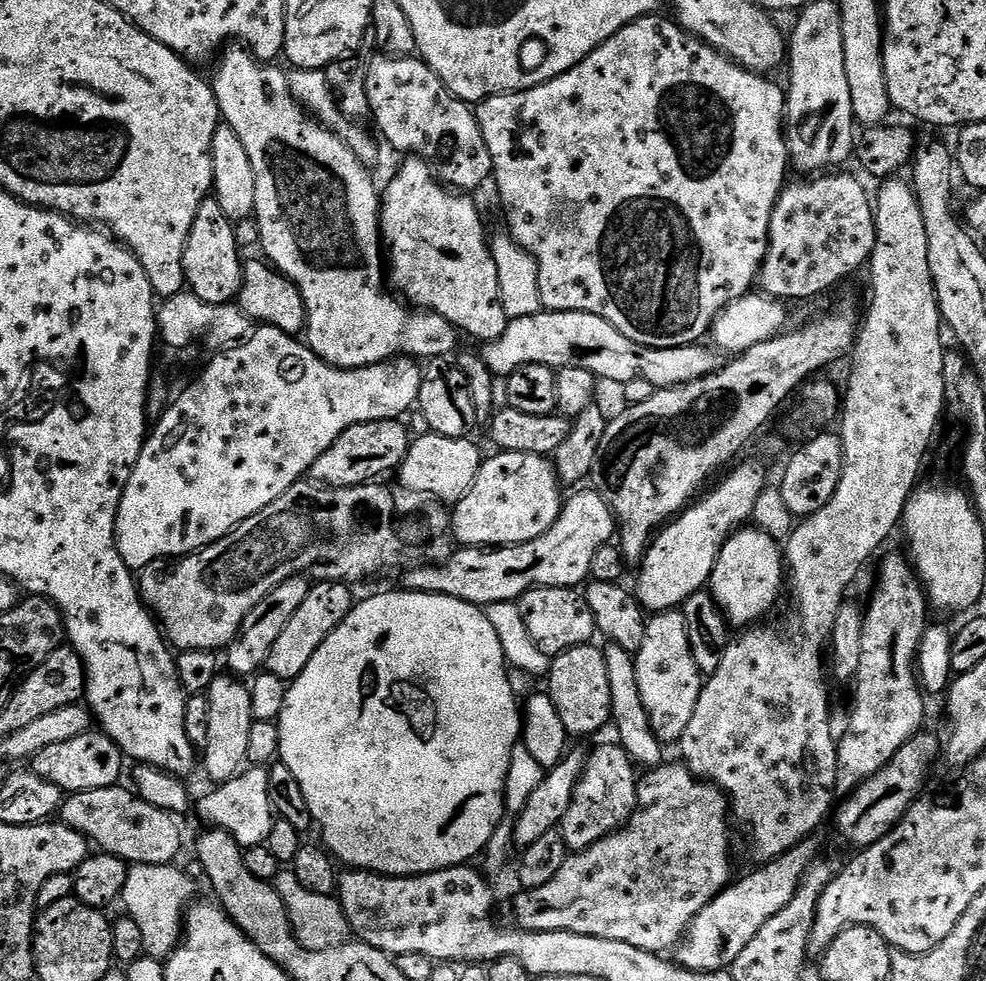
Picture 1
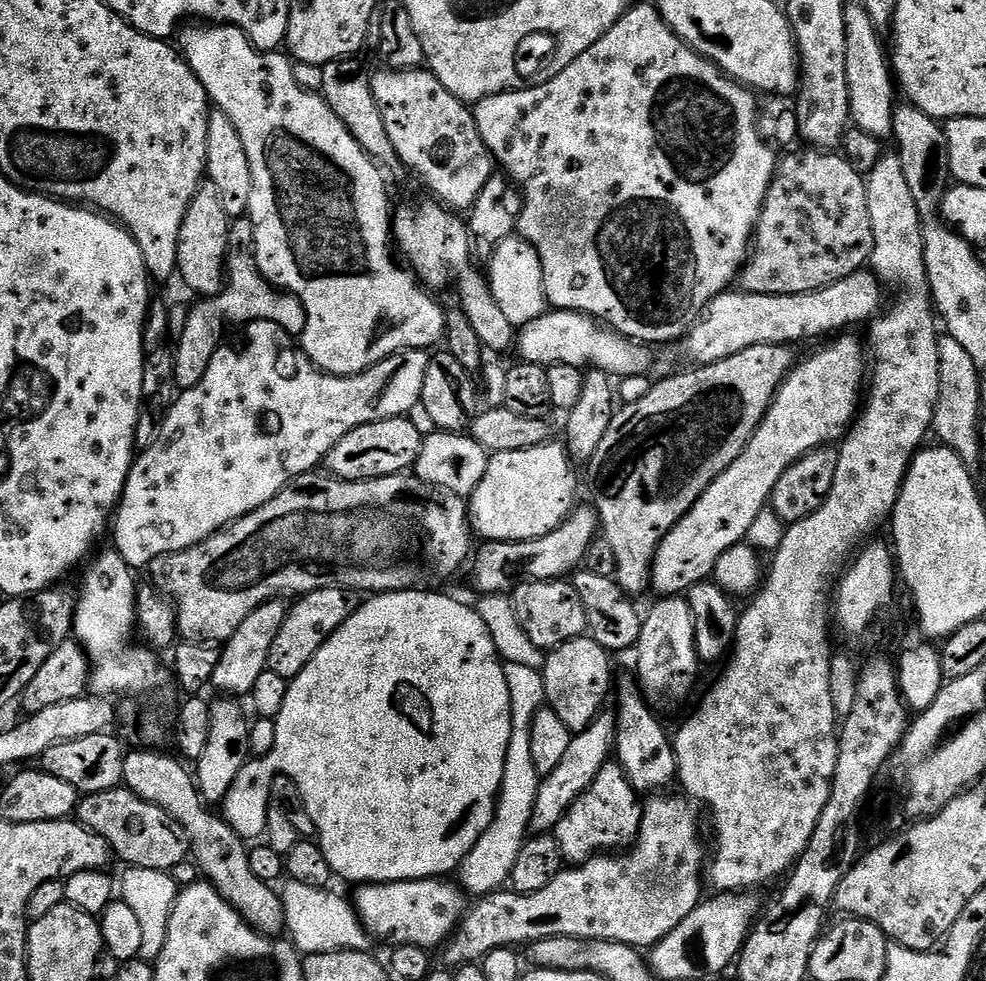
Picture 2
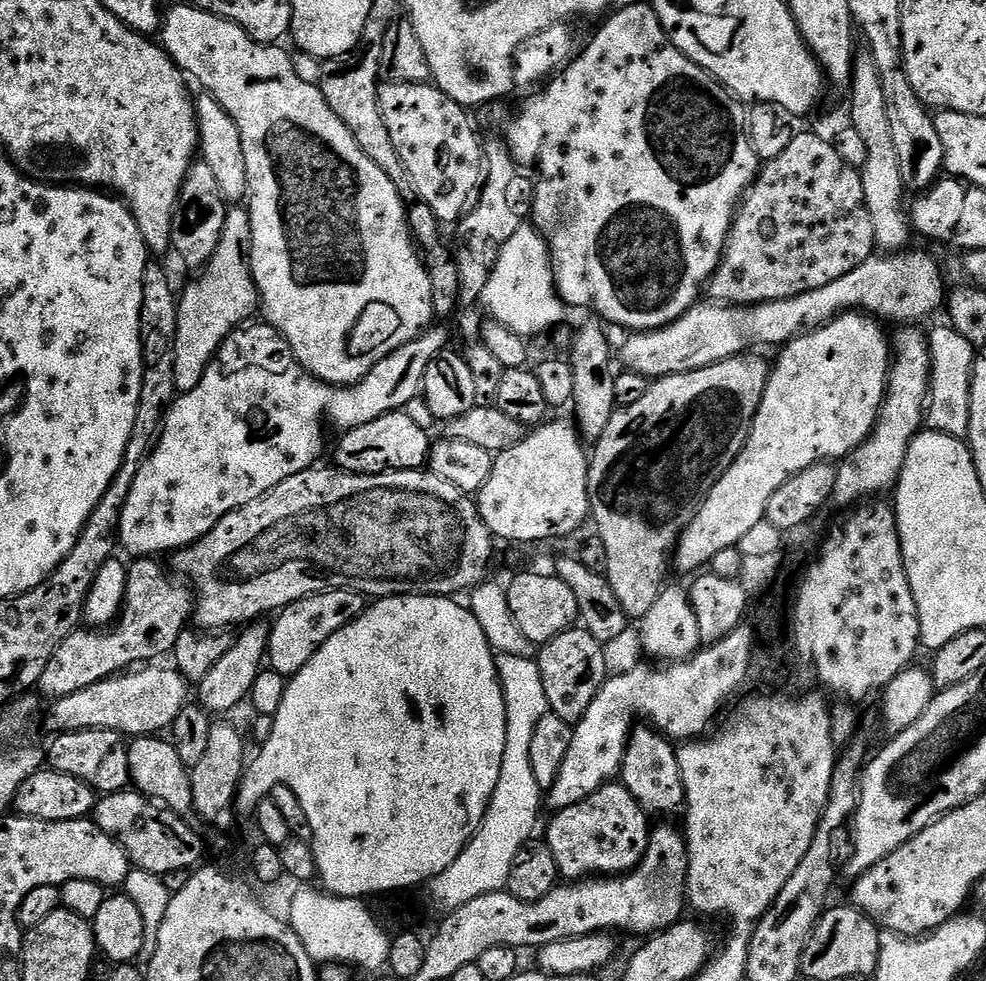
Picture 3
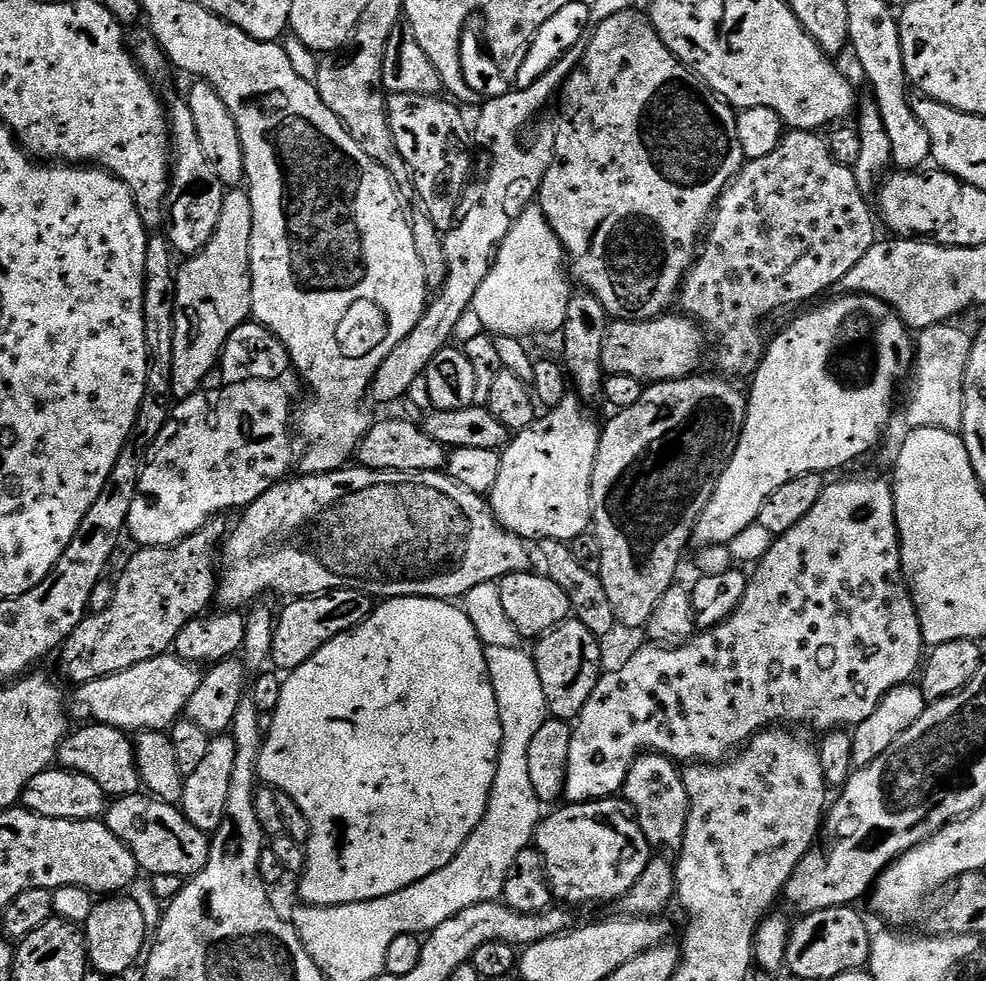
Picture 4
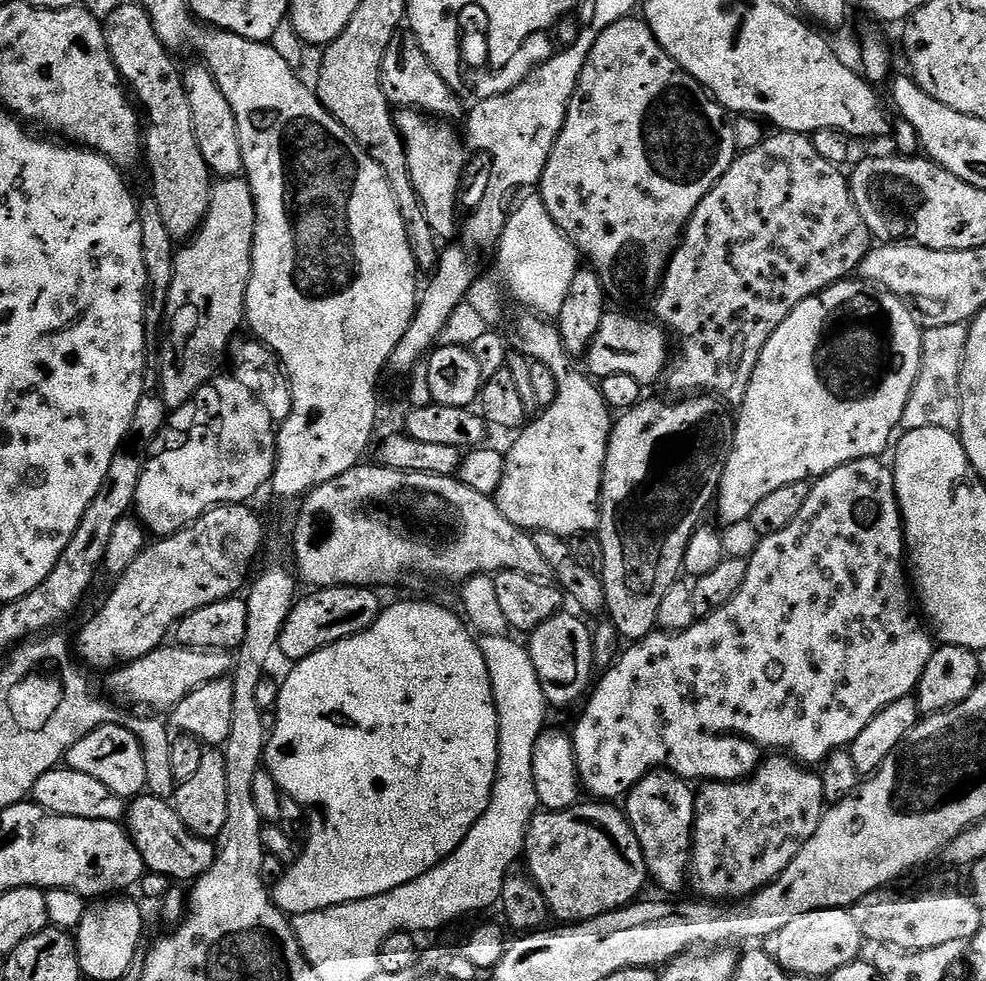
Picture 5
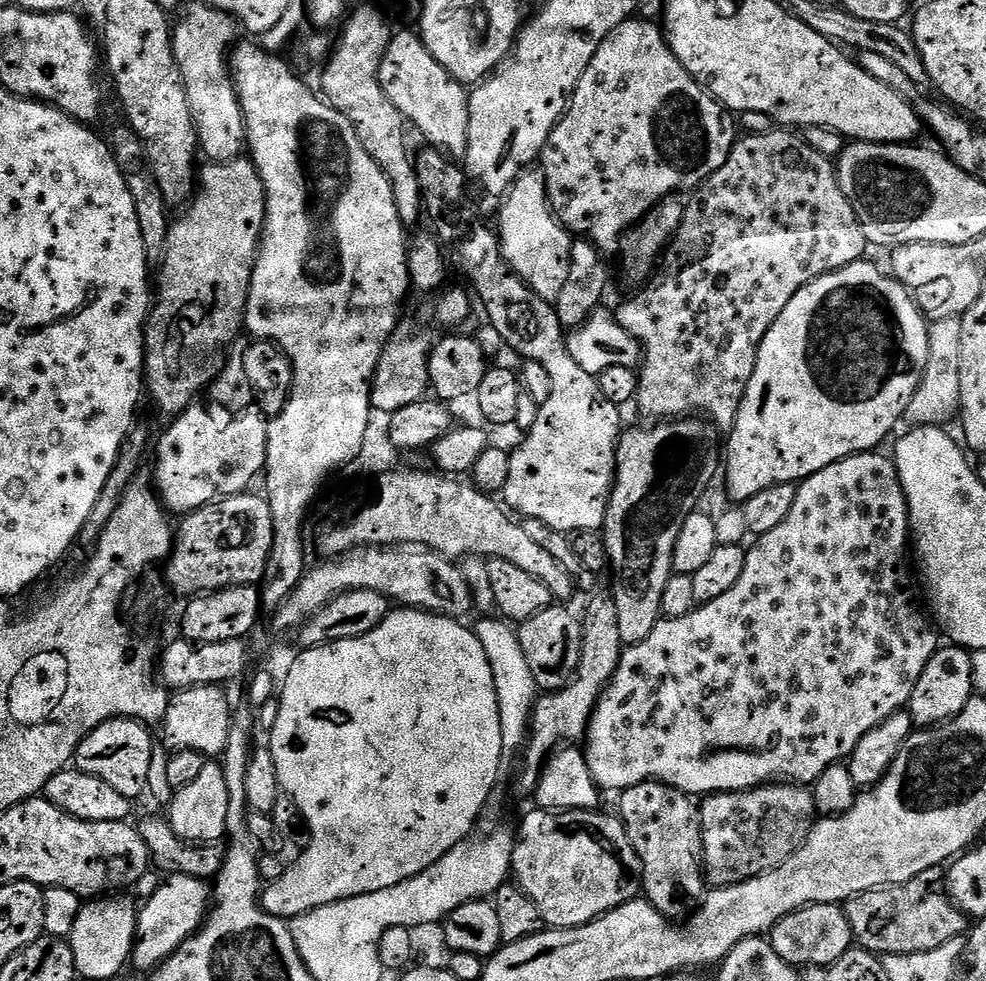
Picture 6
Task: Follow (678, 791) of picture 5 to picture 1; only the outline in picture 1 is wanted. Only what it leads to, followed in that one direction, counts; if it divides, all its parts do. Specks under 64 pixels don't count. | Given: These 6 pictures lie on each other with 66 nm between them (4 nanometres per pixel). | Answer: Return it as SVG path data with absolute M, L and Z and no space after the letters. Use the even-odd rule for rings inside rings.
M608 644L603 649L606 658L606 675L610 678L610 706L612 707L611 727L616 727L615 739L626 750L632 763L644 770L659 768L665 763L665 745L652 733L652 727L642 706L642 694L638 691L638 674L636 673L635 655L617 644Z

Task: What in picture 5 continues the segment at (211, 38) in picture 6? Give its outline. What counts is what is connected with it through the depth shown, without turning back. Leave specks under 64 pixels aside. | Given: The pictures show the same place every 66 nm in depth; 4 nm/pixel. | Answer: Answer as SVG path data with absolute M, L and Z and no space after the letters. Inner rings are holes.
M196 62L189 72L183 73L183 78L190 98L190 110L194 114L194 134L198 138L198 150L202 150L206 166L212 171L213 177L239 177L244 170L242 142L238 138L238 122L234 118L234 110L230 110L230 102L226 102L226 94L222 94L212 71L203 63Z

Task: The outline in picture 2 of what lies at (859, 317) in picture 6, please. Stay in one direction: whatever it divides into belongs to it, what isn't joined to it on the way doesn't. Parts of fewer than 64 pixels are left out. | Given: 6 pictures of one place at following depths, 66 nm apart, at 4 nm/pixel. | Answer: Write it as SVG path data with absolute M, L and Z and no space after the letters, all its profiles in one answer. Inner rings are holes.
M840 336L837 340L830 341L825 348L818 349L813 356L808 356L805 360L803 357L788 373L776 391L768 413L750 438L746 450L721 476L710 482L702 498L698 498L698 502L694 502L678 526L674 526L674 530L662 538L652 563L650 588L653 593L660 592L656 594L661 597L679 596L686 594L695 584L705 583L715 573L718 558L722 558L728 548L741 543L747 537L754 518L758 518L763 508L769 507L778 478L782 478L782 474L786 474L786 470L808 452L835 445L847 436L861 411L862 393L866 388L866 348L861 341L860 344L852 336Z

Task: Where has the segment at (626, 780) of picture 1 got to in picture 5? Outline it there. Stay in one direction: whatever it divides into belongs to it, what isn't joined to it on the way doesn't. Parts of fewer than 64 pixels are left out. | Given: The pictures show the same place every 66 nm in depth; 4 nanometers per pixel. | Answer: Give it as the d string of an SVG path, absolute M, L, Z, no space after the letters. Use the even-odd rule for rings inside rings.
M581 802L563 812L537 811L530 822L524 839L523 863L528 863L527 875L542 890L548 903L548 911L560 922L579 924L582 920L593 920L633 903L641 895L644 883L650 877L642 846L630 826L627 816L612 802Z

